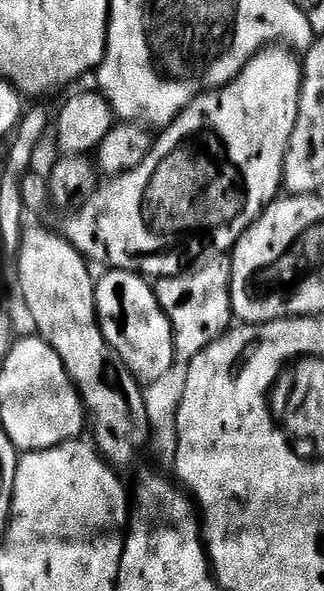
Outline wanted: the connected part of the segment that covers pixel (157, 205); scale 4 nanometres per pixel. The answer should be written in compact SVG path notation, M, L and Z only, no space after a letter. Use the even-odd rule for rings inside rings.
M273 45L261 49L238 73L233 83L227 83L225 87L219 87L216 91L208 91L204 95L199 95L172 124L163 128L155 136L150 153L146 161L142 161L142 165L104 181L108 183L101 182L92 192L91 197L69 214L72 216L64 223L63 238L67 239L84 256L85 260L97 259L100 263L108 263L104 265L117 271L135 271L138 275L161 279L194 271L204 263L209 263L211 259L217 259L219 255L231 252L242 237L244 230L261 215L264 208L271 205L273 199L281 194L286 149L290 145L290 133L294 133L294 121L298 121L301 78L301 60L289 48L283 45Z

